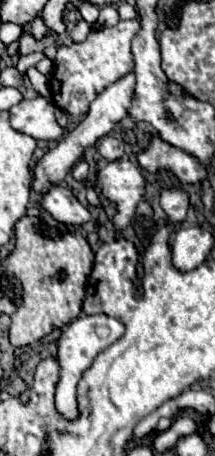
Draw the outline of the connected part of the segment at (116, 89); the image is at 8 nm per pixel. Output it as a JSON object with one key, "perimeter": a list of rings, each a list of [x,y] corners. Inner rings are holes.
{"perimeter":[[[129,72],[127,76],[123,76],[121,80],[117,80],[115,84],[111,84],[109,88],[105,88],[105,90],[91,102],[91,108],[89,108],[87,118],[85,118],[71,134],[67,134],[67,136],[57,144],[57,148],[49,150],[49,152],[37,162],[33,188],[39,190],[39,192],[45,192],[45,190],[51,188],[55,182],[63,180],[63,178],[69,174],[69,170],[73,168],[73,164],[79,162],[79,158],[83,156],[83,150],[89,148],[89,146],[93,146],[99,138],[107,136],[107,134],[129,114],[133,96],[135,96],[135,74],[133,74],[133,72]]]}

